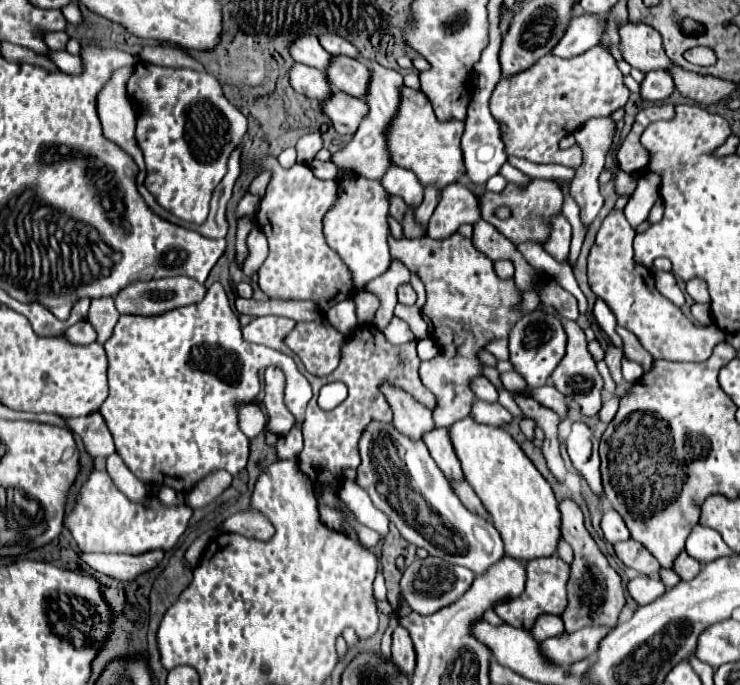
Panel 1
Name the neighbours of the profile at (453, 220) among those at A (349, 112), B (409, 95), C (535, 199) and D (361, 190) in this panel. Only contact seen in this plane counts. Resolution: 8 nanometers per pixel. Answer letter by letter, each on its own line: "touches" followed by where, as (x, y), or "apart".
A: apart
B: touches (448, 184)
C: touches (478, 205)
D: apart

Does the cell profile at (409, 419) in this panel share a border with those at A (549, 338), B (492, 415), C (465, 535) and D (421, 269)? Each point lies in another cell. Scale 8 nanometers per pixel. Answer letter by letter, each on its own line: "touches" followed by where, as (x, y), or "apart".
A: apart
B: apart
C: touches (403, 433)
D: touches (433, 419)

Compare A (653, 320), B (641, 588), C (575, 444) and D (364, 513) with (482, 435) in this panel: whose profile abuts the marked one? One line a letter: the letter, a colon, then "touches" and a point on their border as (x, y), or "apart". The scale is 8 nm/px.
A: apart
B: apart
C: apart
D: apart

